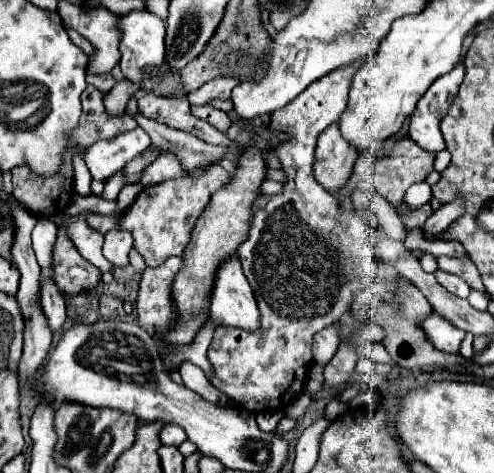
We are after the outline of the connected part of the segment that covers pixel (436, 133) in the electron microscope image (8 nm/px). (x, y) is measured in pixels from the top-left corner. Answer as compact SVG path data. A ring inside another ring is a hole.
M457 63L449 75L441 75L427 93L419 99L409 121L409 137L425 151L441 151L445 141L441 137L441 117L447 113L457 89L463 81L465 67Z

